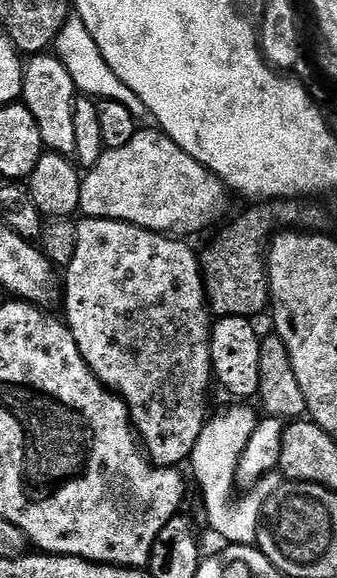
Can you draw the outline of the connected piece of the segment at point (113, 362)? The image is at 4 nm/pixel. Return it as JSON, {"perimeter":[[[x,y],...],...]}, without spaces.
{"perimeter":[[[83,216],[78,225],[78,234],[73,234],[74,253],[64,266],[66,272],[66,317],[64,324],[69,329],[72,339],[78,348],[78,354],[84,359],[88,368],[96,374],[101,374],[102,369],[131,369],[134,373],[143,373],[146,377],[158,377],[158,381],[114,381],[109,382],[111,393],[118,394],[122,402],[126,404],[126,410],[130,412],[130,424],[140,442],[141,448],[153,464],[159,467],[178,467],[189,462],[194,446],[201,437],[201,431],[208,422],[206,413],[206,396],[212,386],[212,370],[210,367],[210,326],[212,313],[208,308],[206,286],[203,274],[200,272],[200,257],[193,253],[188,246],[174,235],[153,233],[147,229],[141,229],[135,225],[129,225],[123,221],[113,221],[103,217]]]}

